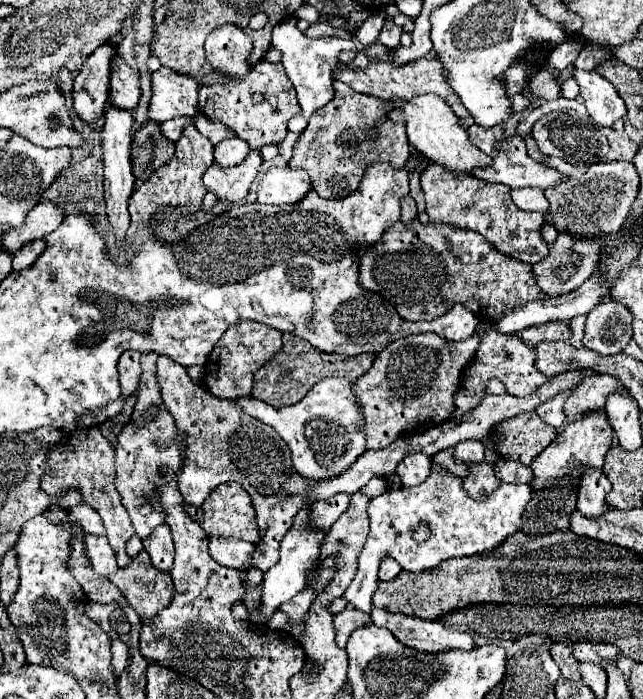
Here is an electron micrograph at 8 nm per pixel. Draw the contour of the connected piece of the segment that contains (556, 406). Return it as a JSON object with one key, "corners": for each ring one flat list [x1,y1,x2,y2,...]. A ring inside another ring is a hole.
{"corners":[[573,387,573,389,569,389,569,391,561,391,561,395,555,395,553,399,549,399,549,401,543,403,541,407,537,407,535,413,537,413,547,425,551,425,551,427,555,427,555,429,563,427,563,421,565,421,563,403,565,403,565,399,569,399,569,395,571,395,575,389,577,389,577,387]]}

